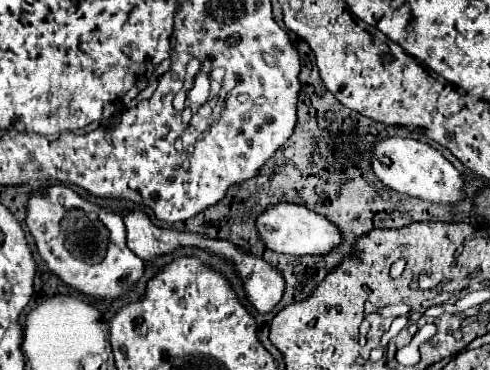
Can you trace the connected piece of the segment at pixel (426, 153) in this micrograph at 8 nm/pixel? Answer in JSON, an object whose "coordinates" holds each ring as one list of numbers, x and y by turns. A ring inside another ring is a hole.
{"coordinates":[[385,137,377,141,371,149,371,167,383,185,403,195,411,195,411,197,419,197,435,203,455,203,463,197,463,191,461,191,463,179,459,171,441,155,441,151,417,139]]}

